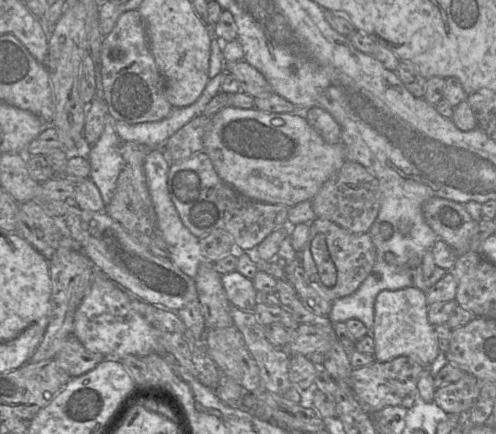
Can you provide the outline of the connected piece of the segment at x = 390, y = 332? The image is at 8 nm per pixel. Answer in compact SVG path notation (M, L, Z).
M414 286L384 290L377 295L373 324L376 361L387 362L400 356L408 356L424 366L432 364L441 351L435 326L428 321L428 307L425 292Z

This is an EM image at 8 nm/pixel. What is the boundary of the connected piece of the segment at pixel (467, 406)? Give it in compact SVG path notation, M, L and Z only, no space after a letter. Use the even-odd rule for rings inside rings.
M466 373L455 383L435 391L434 402L447 414L466 414L473 407L480 388L480 380Z

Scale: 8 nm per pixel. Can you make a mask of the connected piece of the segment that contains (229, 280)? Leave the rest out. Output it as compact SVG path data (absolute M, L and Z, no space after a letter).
M237 270L221 276L222 285L232 306L246 312L254 312L257 304L257 291L253 280Z

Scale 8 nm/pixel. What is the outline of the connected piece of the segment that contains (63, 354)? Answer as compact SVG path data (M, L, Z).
M71 335L52 360L73 378L91 371L103 359L105 359L103 355L87 350L76 337Z

